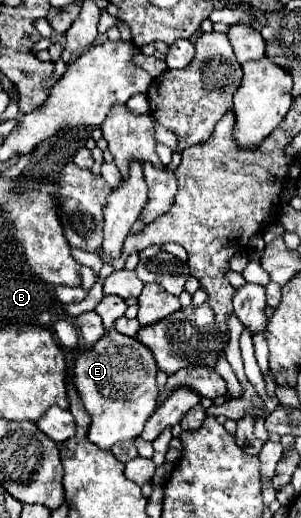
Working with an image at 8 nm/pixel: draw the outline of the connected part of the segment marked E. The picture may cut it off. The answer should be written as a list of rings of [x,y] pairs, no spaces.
[[[111,329],[89,351],[79,355],[73,375],[83,407],[91,417],[89,441],[101,449],[111,449],[117,441],[139,437],[145,421],[157,407],[157,365],[151,351],[133,337]]]

